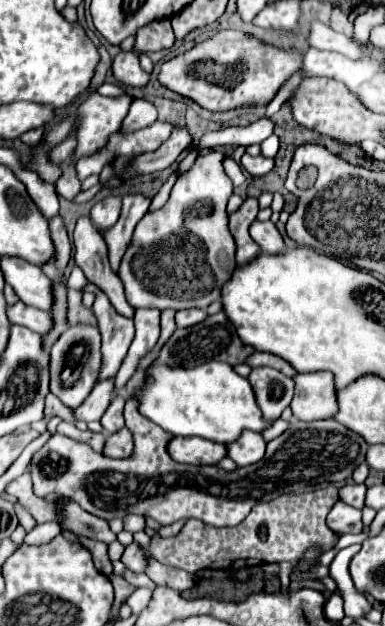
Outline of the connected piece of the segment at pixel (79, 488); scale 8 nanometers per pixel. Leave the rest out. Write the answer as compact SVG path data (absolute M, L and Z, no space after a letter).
M128 399L126 409L126 427L134 435L134 455L128 459L110 459L100 453L96 453L88 443L70 439L66 435L54 433L48 443L44 443L32 457L32 483L34 483L34 493L38 497L46 497L50 493L64 495L72 501L76 501L84 511L100 517L100 519L122 519L128 513L138 513L138 515L150 515L154 517L160 525L170 525L178 519L198 519L202 523L214 525L214 527L230 527L238 525L256 503L266 503L272 501L280 495L286 493L302 493L308 487L320 485L320 483L336 483L344 481L346 477L352 475L352 471L364 463L368 443L350 431L348 427L336 423L334 419L322 419L322 421L298 421L294 419L290 427L276 439L272 439L266 447L266 455L248 467L238 467L234 473L228 473L216 465L184 465L176 463L166 447L172 435L164 433L156 423L150 419L144 419L136 411L136 403Z

